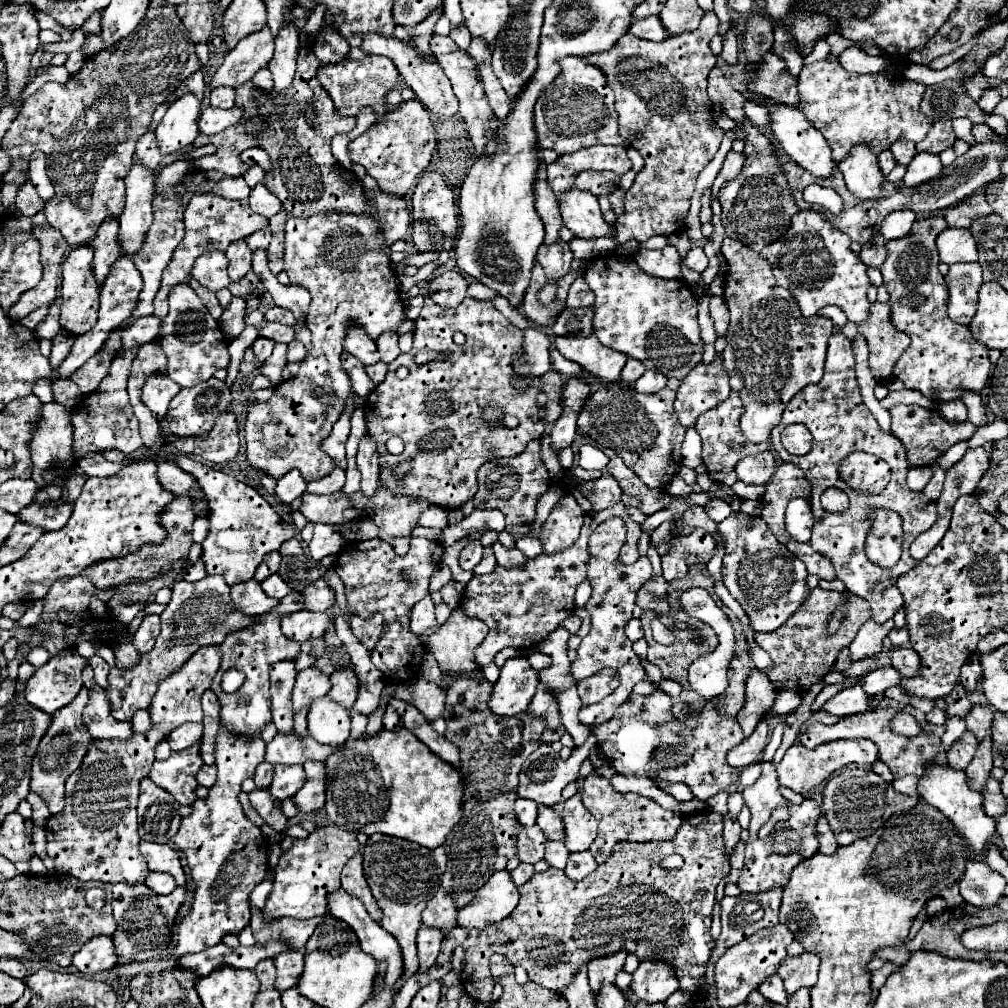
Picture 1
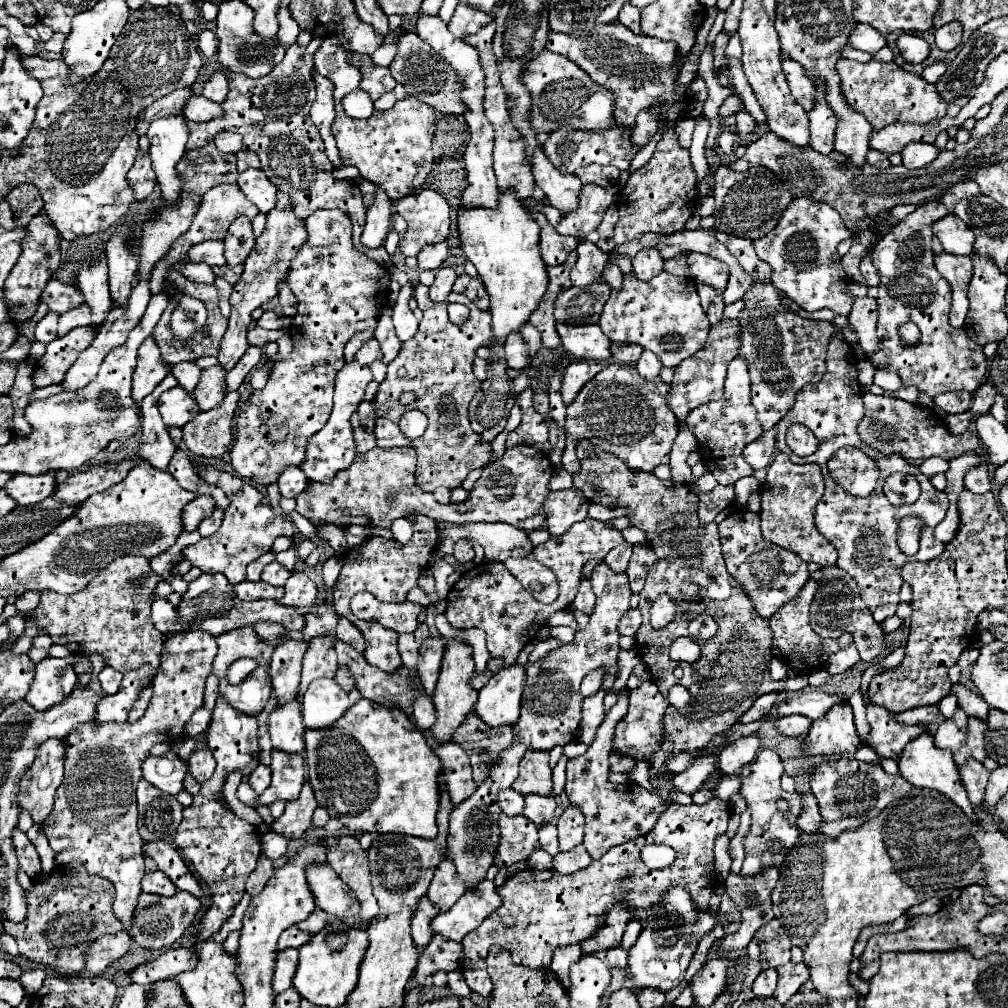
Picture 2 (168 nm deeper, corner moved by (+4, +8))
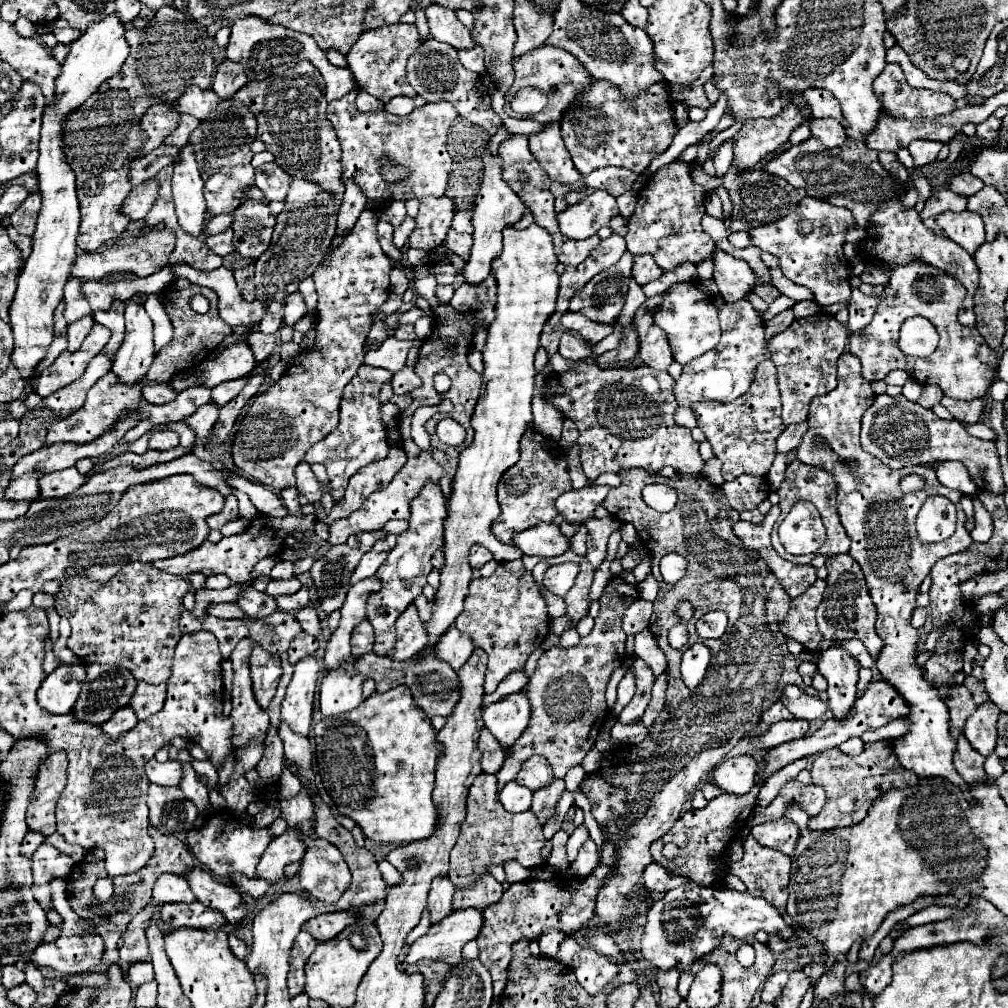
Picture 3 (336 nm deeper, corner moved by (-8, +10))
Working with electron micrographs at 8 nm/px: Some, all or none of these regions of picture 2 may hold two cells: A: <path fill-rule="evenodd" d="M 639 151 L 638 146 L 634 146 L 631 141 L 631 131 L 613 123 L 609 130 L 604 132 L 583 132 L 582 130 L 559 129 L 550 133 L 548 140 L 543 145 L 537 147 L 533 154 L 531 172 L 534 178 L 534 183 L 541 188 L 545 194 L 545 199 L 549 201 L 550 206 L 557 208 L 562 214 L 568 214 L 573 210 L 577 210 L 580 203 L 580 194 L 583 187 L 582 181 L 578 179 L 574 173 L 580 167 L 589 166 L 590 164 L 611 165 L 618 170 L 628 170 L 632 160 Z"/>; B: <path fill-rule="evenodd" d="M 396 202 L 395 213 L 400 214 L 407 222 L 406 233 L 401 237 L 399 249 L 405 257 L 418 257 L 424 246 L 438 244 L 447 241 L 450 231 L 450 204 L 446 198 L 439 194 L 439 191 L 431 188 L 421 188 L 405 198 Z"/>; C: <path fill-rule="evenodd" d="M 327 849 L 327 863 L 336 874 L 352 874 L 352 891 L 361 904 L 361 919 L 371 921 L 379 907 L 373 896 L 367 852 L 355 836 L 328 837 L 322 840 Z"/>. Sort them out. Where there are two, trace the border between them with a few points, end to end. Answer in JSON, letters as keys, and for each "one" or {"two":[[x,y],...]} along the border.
{"A":{"two":[[543,145],[543,153],[560,172],[572,173]]},"B":"one","C":"one"}

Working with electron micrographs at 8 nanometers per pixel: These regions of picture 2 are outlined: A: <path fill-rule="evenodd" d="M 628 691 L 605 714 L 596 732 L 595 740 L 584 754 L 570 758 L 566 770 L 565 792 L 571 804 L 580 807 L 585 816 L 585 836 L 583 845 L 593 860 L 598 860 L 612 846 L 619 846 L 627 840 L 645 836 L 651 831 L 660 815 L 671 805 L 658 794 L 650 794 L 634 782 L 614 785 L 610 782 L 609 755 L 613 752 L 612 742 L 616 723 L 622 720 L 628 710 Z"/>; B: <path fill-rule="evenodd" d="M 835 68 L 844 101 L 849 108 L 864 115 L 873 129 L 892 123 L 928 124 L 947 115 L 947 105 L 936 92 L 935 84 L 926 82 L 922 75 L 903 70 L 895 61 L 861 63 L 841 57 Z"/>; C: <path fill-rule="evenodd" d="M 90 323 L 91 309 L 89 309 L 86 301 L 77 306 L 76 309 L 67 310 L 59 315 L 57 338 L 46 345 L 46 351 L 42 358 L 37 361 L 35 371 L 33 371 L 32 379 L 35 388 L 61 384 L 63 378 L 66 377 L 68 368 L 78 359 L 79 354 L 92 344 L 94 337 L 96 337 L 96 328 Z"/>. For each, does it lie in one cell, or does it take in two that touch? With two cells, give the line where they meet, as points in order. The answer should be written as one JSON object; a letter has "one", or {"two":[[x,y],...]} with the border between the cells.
{"A":"one","B":"one","C":{"two":[[89,324],[74,327],[57,337]]}}

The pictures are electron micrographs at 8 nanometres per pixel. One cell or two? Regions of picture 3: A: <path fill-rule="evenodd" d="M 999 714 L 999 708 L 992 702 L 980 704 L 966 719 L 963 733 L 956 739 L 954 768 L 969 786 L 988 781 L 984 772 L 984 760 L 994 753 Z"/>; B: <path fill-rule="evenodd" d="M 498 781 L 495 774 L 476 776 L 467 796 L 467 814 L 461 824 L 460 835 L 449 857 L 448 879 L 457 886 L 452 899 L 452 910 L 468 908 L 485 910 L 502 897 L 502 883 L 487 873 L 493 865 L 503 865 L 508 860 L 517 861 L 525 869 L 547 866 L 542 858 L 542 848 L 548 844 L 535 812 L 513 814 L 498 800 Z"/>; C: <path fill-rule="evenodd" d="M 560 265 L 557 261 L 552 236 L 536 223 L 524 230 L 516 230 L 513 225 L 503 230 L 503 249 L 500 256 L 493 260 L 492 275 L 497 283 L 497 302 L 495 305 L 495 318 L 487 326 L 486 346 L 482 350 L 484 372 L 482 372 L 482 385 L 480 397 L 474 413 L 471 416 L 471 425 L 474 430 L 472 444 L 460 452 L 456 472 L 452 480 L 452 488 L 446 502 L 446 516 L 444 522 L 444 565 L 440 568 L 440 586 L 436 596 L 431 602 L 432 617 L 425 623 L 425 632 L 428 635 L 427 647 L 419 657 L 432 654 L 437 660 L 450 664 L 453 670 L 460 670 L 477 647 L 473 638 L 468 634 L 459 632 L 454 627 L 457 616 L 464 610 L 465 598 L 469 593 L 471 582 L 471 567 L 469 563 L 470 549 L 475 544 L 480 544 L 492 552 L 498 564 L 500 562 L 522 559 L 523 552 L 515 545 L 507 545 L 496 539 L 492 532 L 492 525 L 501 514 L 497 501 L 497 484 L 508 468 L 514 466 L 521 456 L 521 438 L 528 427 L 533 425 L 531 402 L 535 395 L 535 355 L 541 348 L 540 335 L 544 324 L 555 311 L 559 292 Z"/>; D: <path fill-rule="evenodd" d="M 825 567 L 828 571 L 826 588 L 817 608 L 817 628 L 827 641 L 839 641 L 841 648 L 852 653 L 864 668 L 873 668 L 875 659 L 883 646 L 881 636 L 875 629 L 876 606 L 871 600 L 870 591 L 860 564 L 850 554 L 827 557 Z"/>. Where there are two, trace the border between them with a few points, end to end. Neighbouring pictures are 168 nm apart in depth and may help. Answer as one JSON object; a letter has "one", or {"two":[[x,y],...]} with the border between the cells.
{"A":{"two":[[964,733],[967,741],[985,756]]},"B":{"two":[[487,873],[483,873],[469,887],[457,887]]},"C":{"two":[[453,625],[439,637],[432,654]]},"D":{"two":[[840,642],[846,639],[857,638],[874,659]]}}

